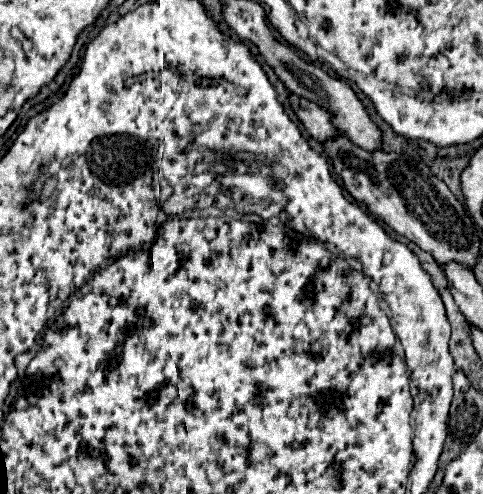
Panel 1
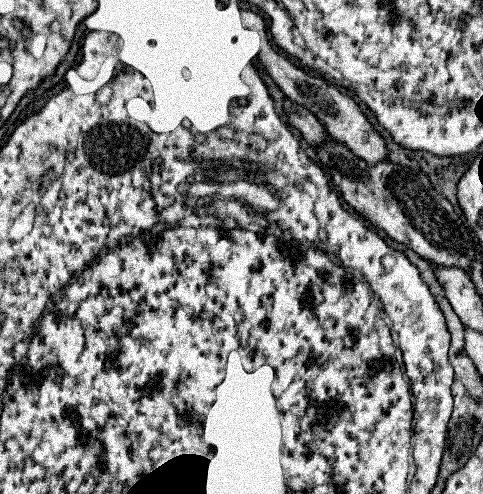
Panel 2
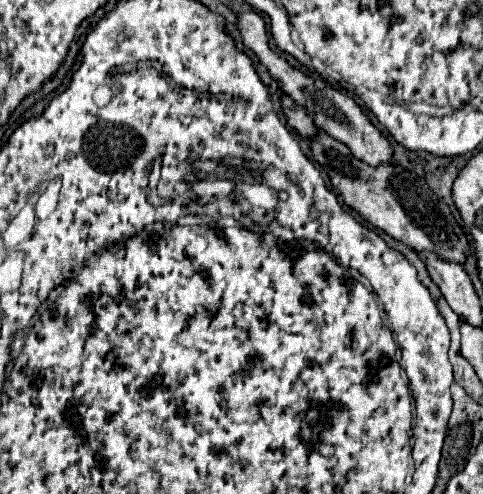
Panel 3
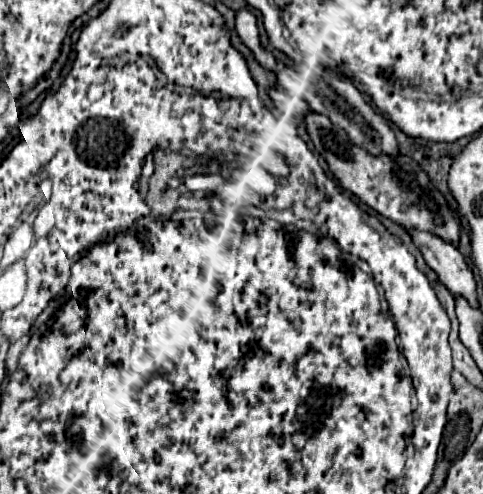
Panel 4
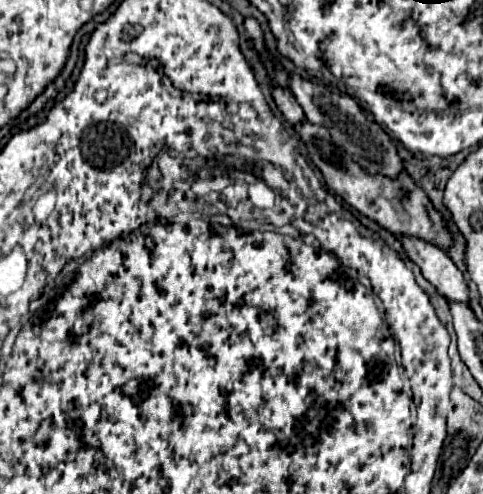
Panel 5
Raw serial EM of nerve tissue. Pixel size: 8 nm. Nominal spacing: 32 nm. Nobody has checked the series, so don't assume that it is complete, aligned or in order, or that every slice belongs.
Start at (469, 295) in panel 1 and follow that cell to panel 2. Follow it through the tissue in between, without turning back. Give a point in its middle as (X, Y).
(458, 287)

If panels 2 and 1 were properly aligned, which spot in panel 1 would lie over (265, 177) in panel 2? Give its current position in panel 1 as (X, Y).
(265, 167)

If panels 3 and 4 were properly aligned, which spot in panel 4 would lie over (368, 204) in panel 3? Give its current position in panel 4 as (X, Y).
(368, 190)

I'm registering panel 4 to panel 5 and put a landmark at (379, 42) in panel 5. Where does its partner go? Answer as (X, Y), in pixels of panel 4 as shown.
(379, 28)

